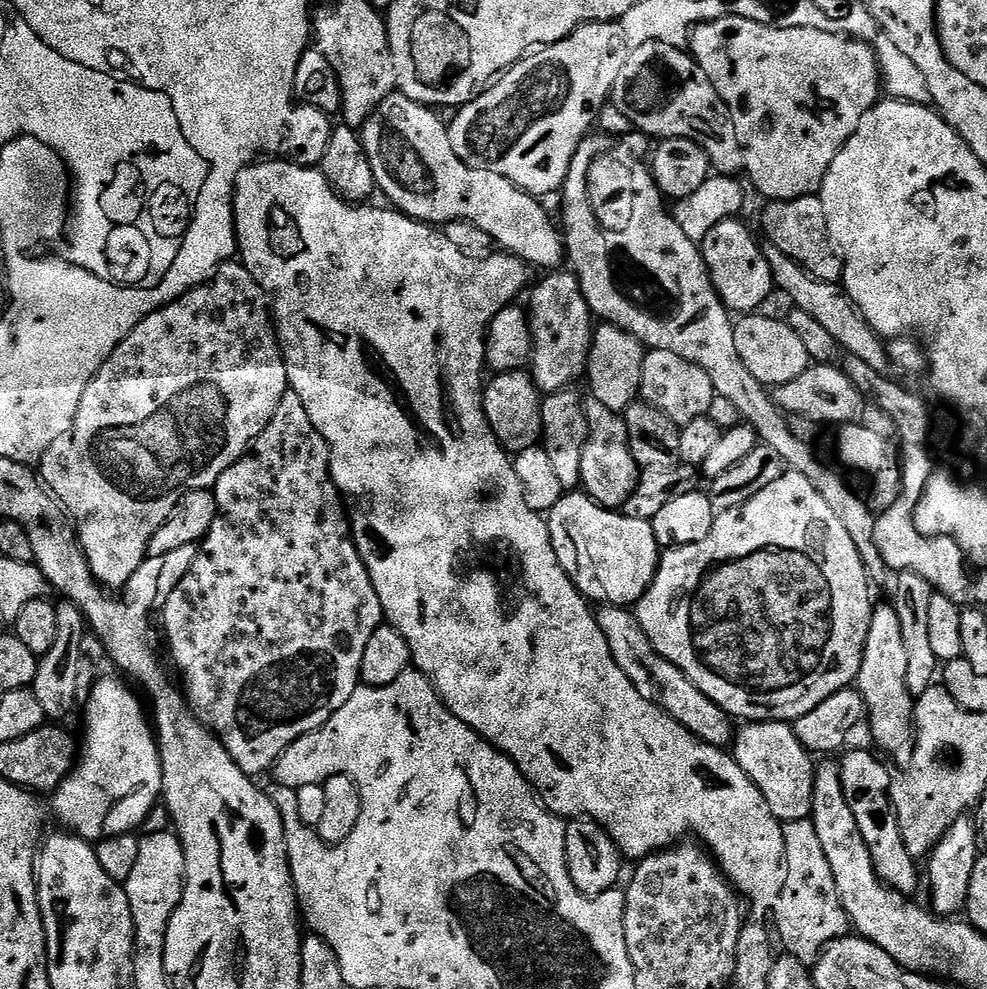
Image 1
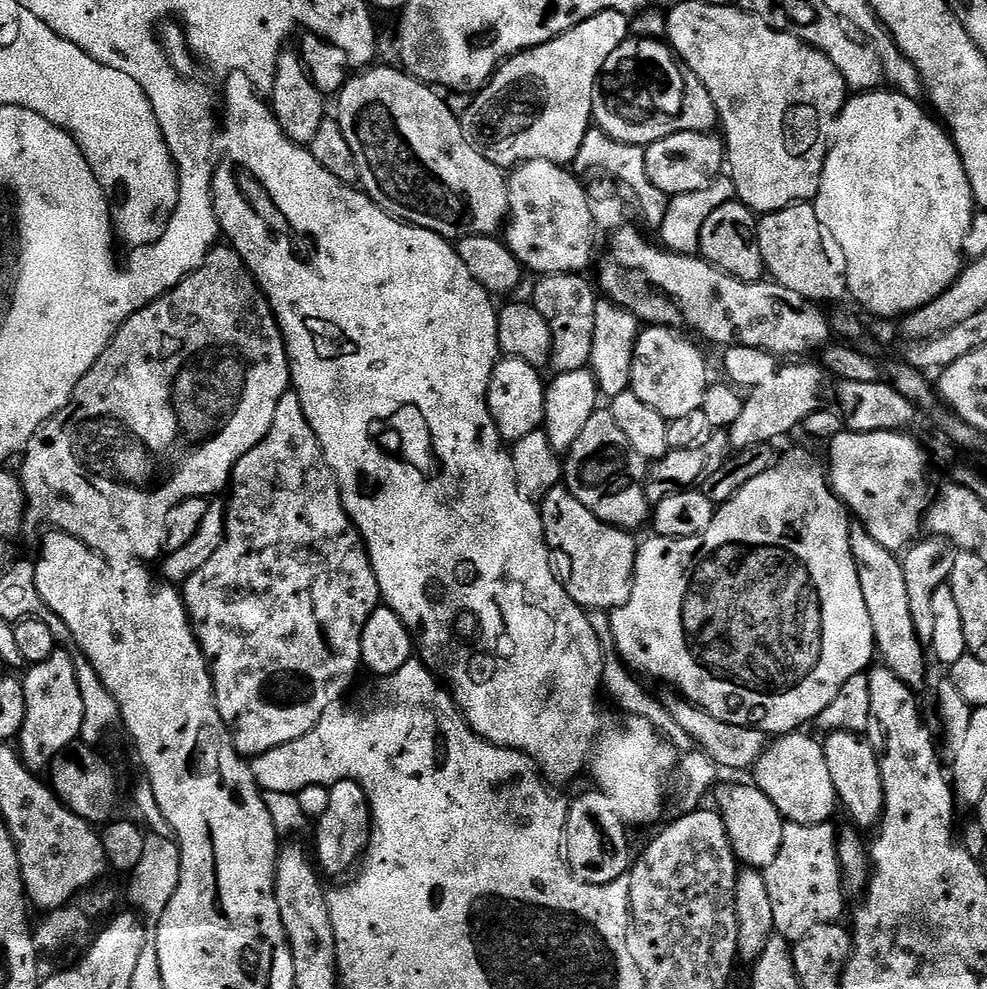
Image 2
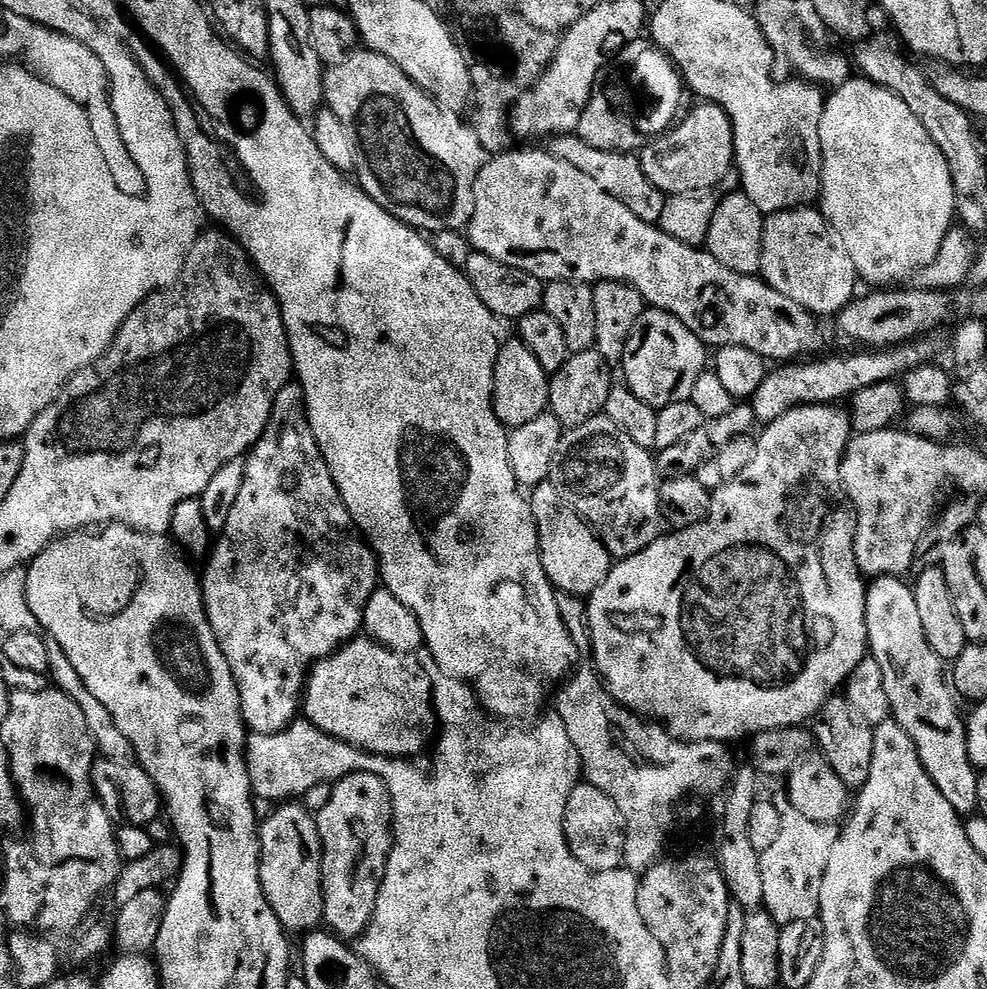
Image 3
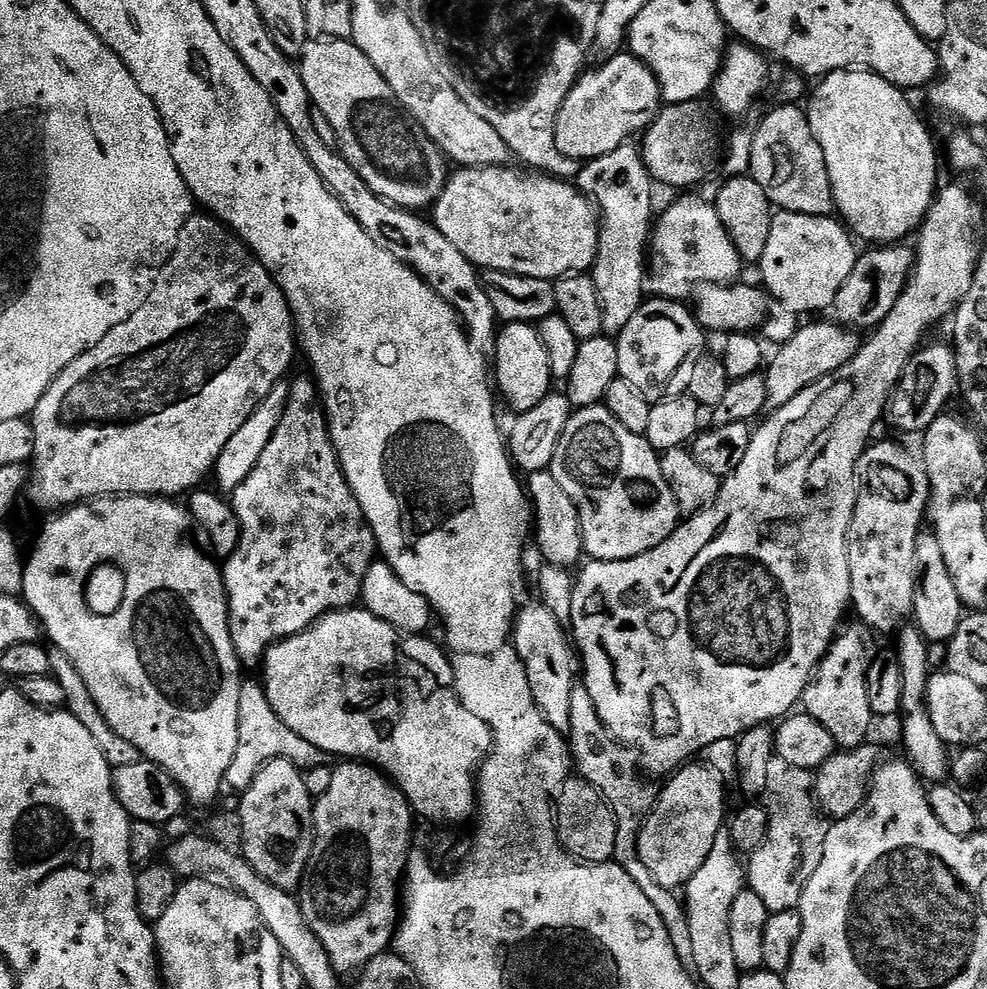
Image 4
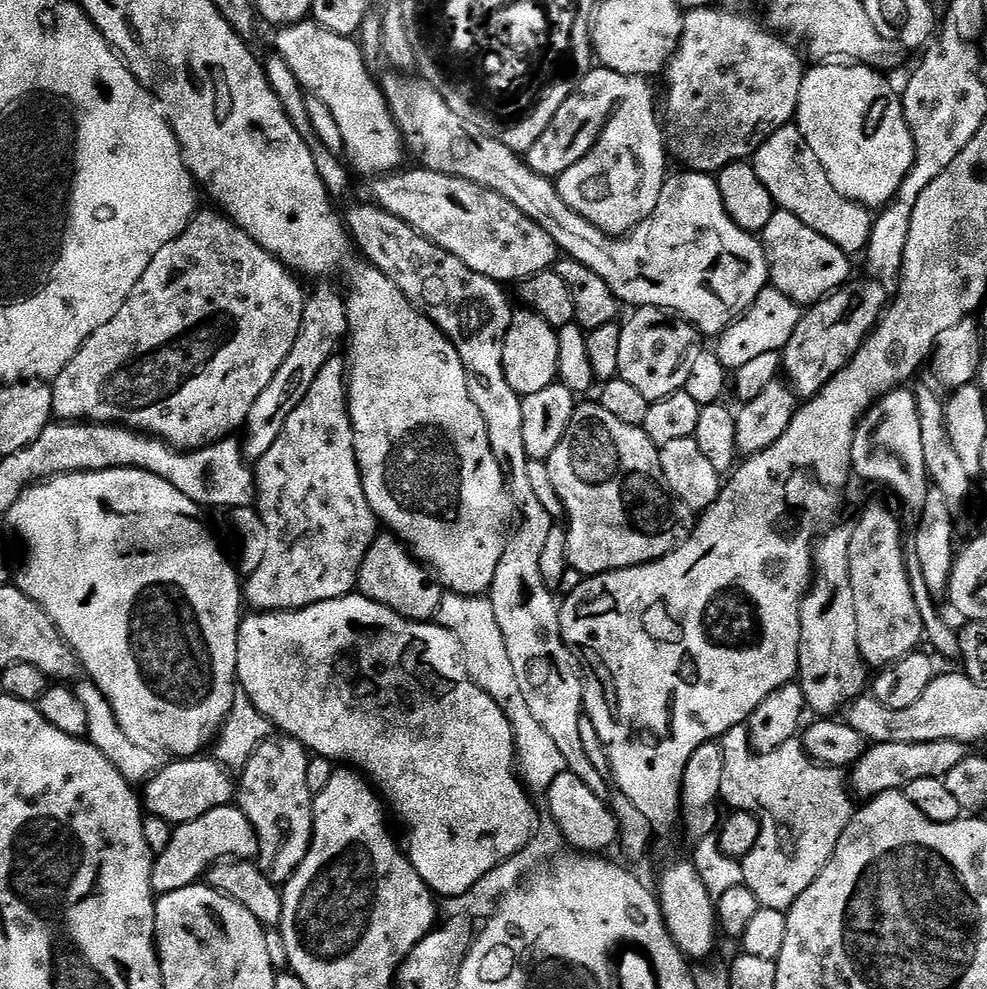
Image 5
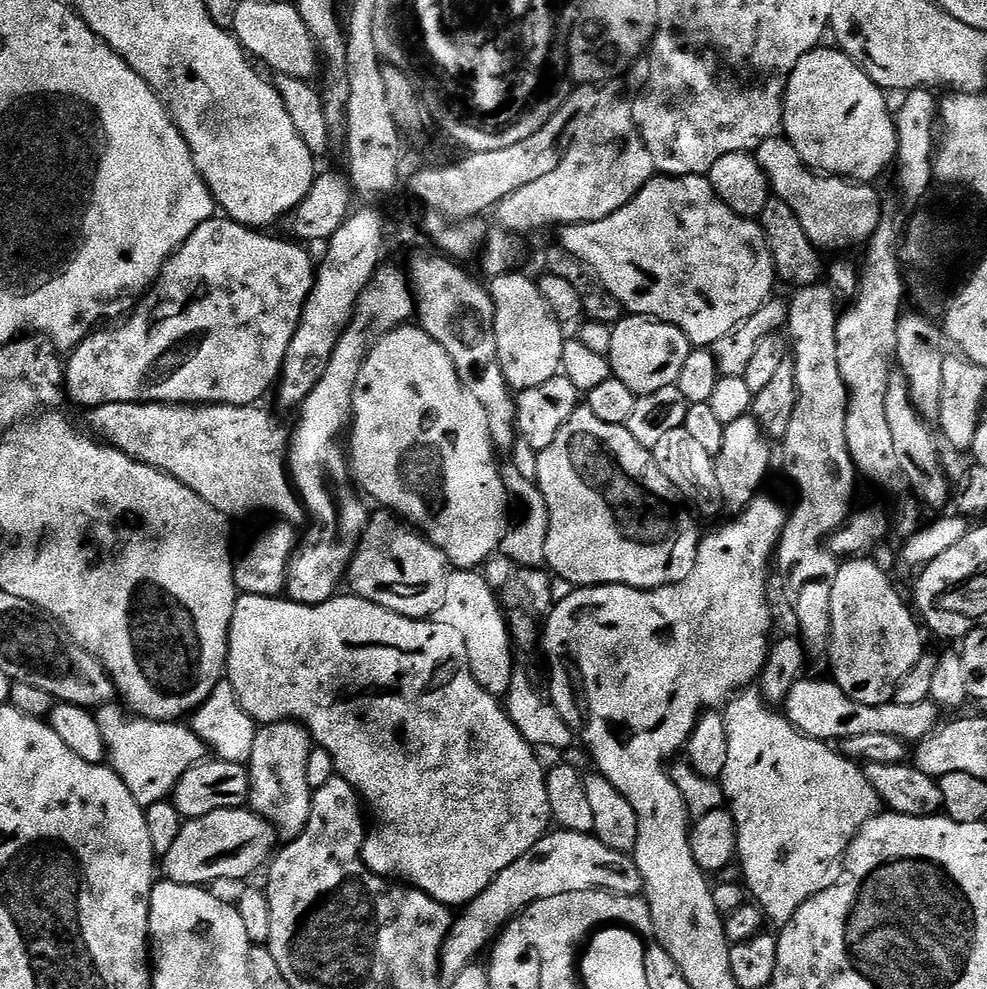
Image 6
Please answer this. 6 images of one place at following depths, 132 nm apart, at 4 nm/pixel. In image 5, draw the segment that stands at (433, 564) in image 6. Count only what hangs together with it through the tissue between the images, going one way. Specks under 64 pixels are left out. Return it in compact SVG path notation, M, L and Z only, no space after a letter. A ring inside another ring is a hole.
M377 535L360 567L359 595L370 598L408 620L428 622L440 609L442 588L433 573L421 564L397 537Z

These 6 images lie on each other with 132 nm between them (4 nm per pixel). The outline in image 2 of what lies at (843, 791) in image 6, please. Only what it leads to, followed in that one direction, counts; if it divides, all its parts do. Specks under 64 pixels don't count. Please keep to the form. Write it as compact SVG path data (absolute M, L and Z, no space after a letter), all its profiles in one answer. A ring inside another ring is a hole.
M785 823L782 846L778 858L763 869L766 891L774 909L775 935L783 936L789 942L802 939L814 926L839 921L844 912L844 892L840 889L842 873L840 859L836 853L837 829L815 824Z

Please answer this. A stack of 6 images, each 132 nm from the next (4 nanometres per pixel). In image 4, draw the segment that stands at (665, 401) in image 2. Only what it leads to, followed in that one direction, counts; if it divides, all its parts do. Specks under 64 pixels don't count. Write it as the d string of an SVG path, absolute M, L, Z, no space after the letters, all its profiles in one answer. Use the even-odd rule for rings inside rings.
M659 298L645 299L638 314L634 314L630 322L626 322L616 340L619 379L630 382L630 386L634 386L634 390L638 390L638 394L642 394L650 402L685 395L690 386L694 366L706 352L704 336L706 337L705 329L701 328L700 321L696 319L693 309L687 303Z

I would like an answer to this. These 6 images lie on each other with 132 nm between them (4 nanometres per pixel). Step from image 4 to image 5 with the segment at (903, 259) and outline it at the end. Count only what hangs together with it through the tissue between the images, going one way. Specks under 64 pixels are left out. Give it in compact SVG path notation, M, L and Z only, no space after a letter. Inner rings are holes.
M875 278L853 279L824 297L803 313L794 334L782 351L782 372L787 383L801 401L818 395L839 372L848 365L869 332L876 327L886 308L885 285Z

